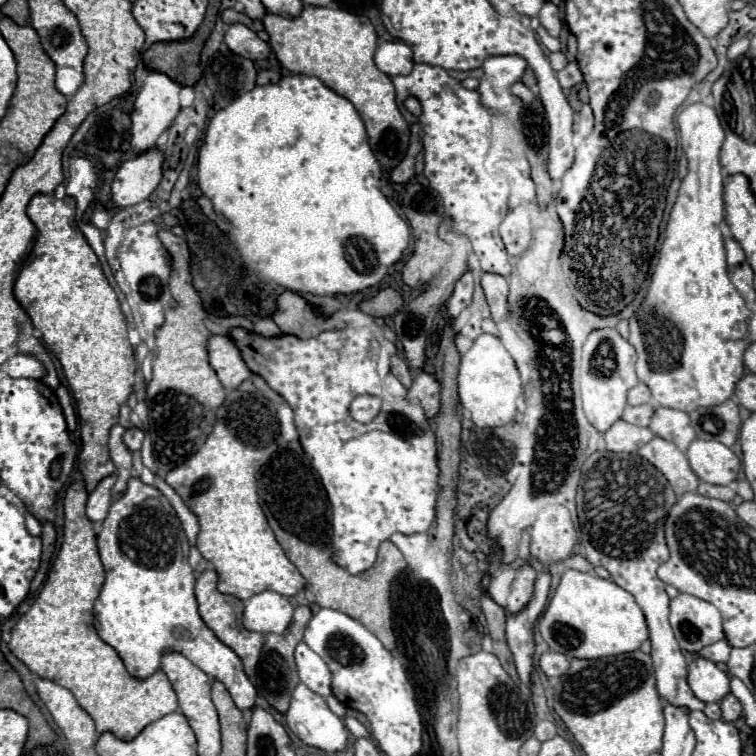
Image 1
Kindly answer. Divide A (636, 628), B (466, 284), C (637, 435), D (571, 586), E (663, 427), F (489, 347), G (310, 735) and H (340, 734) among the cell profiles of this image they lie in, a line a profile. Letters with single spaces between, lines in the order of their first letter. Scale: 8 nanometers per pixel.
A D
B
C
E
F
G H

